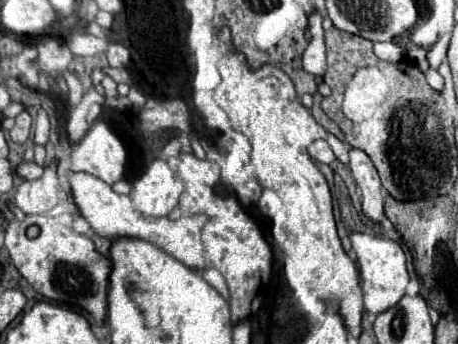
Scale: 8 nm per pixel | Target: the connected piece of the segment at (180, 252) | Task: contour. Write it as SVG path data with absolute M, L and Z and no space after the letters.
M72 172L70 186L72 186L72 194L76 196L76 206L80 214L88 220L94 232L100 234L102 238L110 238L110 240L122 238L122 236L140 238L140 240L156 244L158 248L162 248L164 252L168 252L170 256L174 256L176 260L180 260L192 270L204 270L208 266L208 262L204 262L204 246L200 238L202 226L208 224L206 214L184 214L184 210L180 210L180 200L178 200L178 204L170 212L176 211L176 222L170 220L170 214L168 216L144 216L132 206L128 196L114 192L106 182L86 172Z

